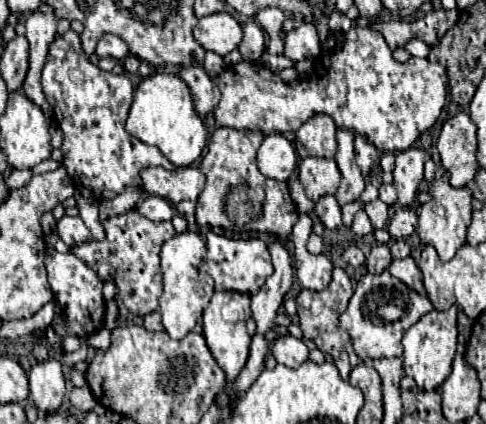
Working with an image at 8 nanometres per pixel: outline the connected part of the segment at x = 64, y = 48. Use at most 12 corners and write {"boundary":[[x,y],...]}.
{"boundary":[[52,43],[42,89],[64,167],[100,201],[174,169],[126,133],[132,83]]}

